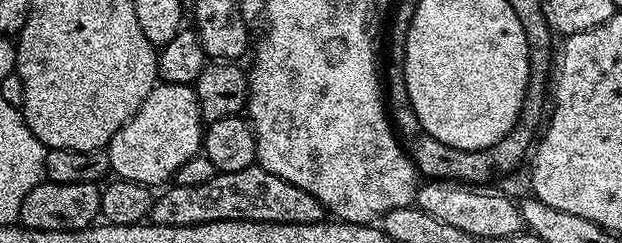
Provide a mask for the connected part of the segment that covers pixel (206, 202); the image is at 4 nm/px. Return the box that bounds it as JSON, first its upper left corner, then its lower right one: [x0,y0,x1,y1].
[150,165,326,227]

